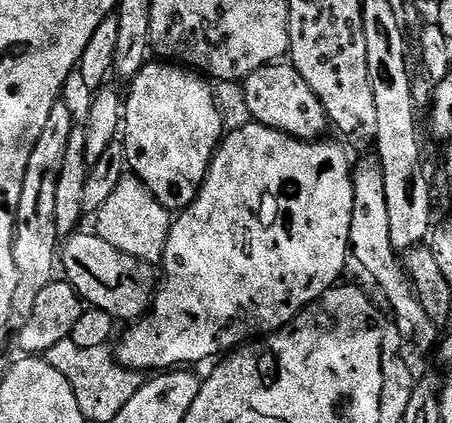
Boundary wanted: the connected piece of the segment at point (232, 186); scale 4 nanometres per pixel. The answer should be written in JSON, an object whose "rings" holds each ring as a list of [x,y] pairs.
{"rings":[[[254,122],[246,124],[244,128],[228,131],[223,136],[211,159],[207,177],[203,179],[203,185],[199,188],[199,195],[189,207],[182,209],[174,217],[161,261],[163,276],[161,272],[161,279],[158,281],[157,291],[147,315],[138,322],[132,323],[128,327],[131,329],[123,337],[122,335],[118,337],[120,340],[117,359],[123,367],[131,369],[132,372],[151,374],[156,370],[171,370],[176,366],[195,366],[191,364],[199,364],[202,360],[214,361],[256,338],[266,338],[273,332],[279,332],[288,324],[293,323],[310,304],[321,299],[330,288],[340,283],[339,275],[342,274],[347,260],[349,264],[351,246],[349,230],[353,218],[353,182],[351,181],[353,164],[350,159],[347,161],[348,149],[342,143],[339,143],[340,145],[327,143],[295,140],[284,132],[278,132],[272,128],[266,128],[264,124]]]}

